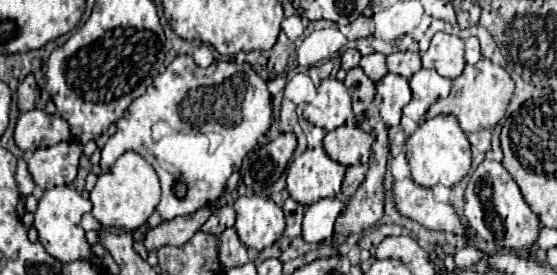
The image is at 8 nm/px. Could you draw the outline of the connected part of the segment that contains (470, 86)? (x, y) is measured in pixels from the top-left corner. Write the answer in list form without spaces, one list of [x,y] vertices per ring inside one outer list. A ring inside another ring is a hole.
[[[482,58],[478,64],[474,66],[466,66],[462,76],[452,80],[452,92],[448,98],[438,98],[428,112],[422,116],[422,120],[434,118],[438,114],[454,114],[460,122],[460,128],[470,134],[470,132],[478,132],[484,128],[494,128],[506,114],[508,102],[512,98],[514,92],[514,80],[510,78],[510,74],[502,68],[492,64],[490,60]]]

